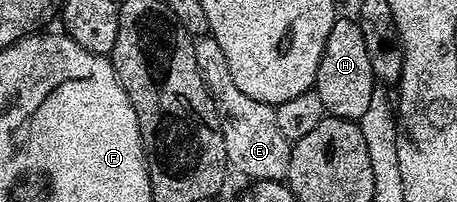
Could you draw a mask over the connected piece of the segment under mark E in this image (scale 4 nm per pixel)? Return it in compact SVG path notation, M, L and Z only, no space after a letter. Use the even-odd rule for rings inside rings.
M210 34L195 41L194 58L198 58L198 74L202 74L202 82L206 82L206 90L214 102L216 113L220 116L222 142L226 142L229 165L233 169L237 168L242 175L249 176L248 180L252 182L283 181L290 170L292 144L282 138L275 107L258 98L250 98L250 94L242 94L242 90L234 86L234 78L230 78L230 65L226 62L226 53Z

